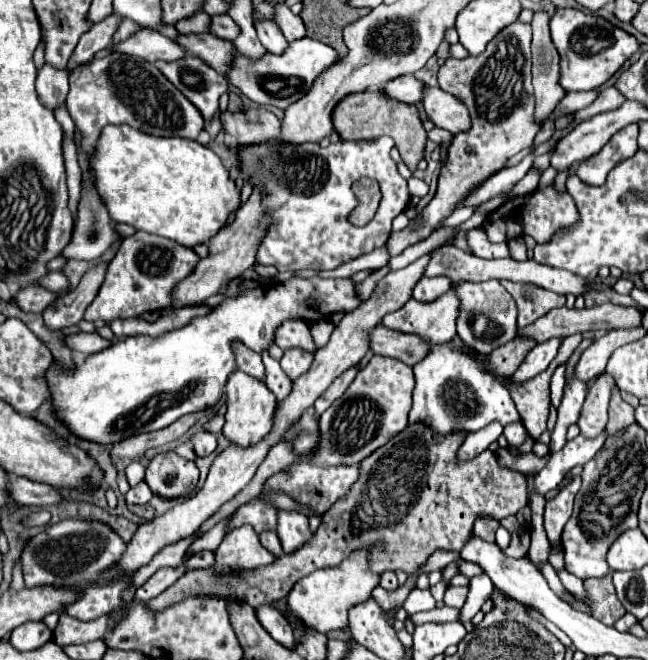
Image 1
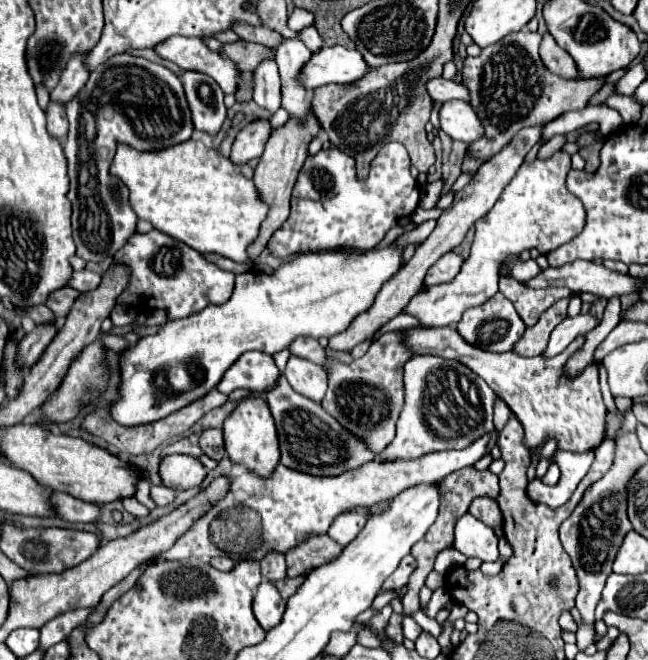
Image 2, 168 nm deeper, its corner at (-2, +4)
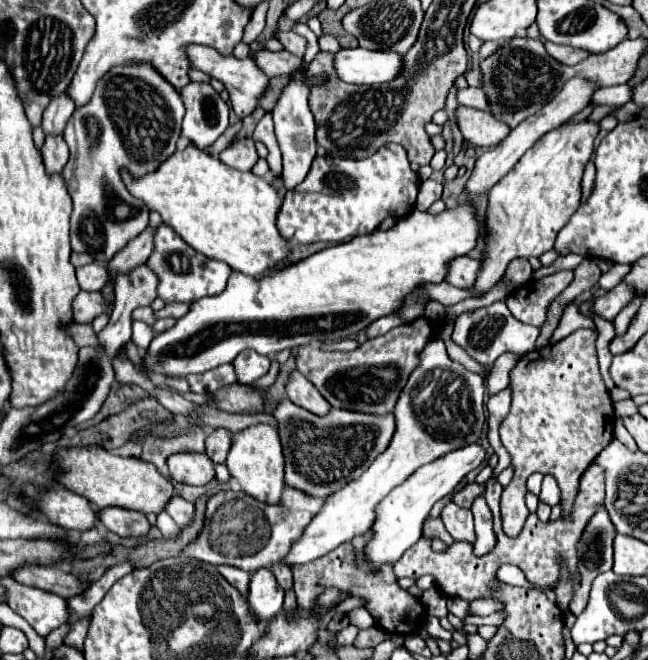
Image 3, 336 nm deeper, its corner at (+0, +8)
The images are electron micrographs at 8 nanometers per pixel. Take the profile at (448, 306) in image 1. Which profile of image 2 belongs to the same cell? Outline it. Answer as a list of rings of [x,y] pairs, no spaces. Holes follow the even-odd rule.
[[[556,151],[548,159],[522,163],[516,177],[504,187],[496,205],[476,221],[470,257],[464,261],[454,281],[434,285],[424,293],[414,295],[406,313],[416,315],[426,327],[456,325],[464,311],[482,305],[498,293],[498,269],[508,257],[530,251],[532,247],[538,249],[540,255],[548,255],[548,251],[574,239],[584,229],[586,213],[580,199],[566,189],[566,175],[570,169],[570,155],[566,151]]]

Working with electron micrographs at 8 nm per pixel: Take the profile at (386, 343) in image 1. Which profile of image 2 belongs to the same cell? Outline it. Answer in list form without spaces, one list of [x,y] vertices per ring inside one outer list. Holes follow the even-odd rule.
[[[408,329],[408,347],[412,353],[440,355],[444,359],[456,359],[480,375],[490,389],[510,407],[524,429],[524,443],[528,449],[536,449],[542,443],[556,439],[558,451],[584,453],[594,451],[606,437],[606,405],[602,401],[598,385],[598,369],[590,363],[576,377],[566,377],[566,361],[584,345],[584,337],[576,337],[564,353],[556,357],[518,357],[518,353],[492,353],[468,345],[452,329]]]

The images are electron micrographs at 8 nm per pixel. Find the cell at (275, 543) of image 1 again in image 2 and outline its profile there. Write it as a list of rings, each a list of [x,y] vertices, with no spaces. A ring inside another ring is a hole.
[[[268,553],[262,561],[260,561],[260,571],[262,577],[268,581],[280,581],[286,577],[286,561],[280,553]]]

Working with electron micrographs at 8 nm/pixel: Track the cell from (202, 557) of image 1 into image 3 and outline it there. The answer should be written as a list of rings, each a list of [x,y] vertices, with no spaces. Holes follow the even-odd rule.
[[[218,565],[218,571],[222,577],[226,577],[234,587],[242,589],[242,595],[246,597],[246,589],[248,589],[248,581],[250,581],[250,573],[238,569],[238,567],[232,567],[232,565]]]

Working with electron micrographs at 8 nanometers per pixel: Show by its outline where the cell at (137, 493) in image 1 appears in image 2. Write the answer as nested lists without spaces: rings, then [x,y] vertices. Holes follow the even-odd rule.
[[[152,485],[150,495],[152,495],[152,499],[154,499],[160,507],[164,507],[164,505],[168,505],[168,503],[174,501],[176,491],[172,491],[172,489],[168,489],[168,487],[156,487],[156,485]]]

